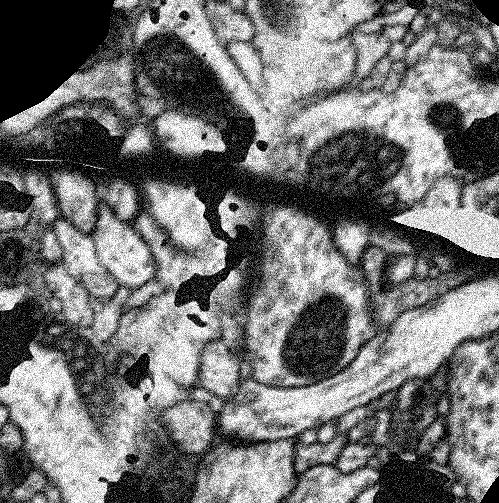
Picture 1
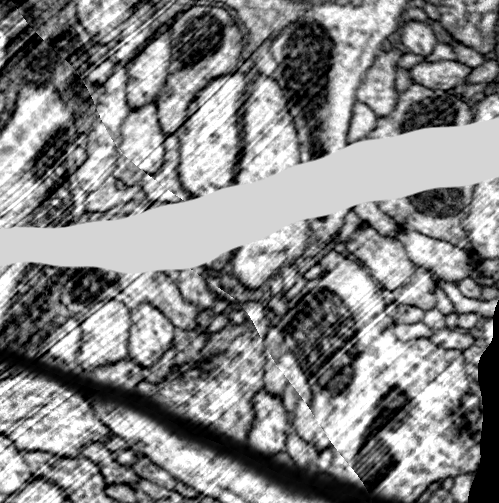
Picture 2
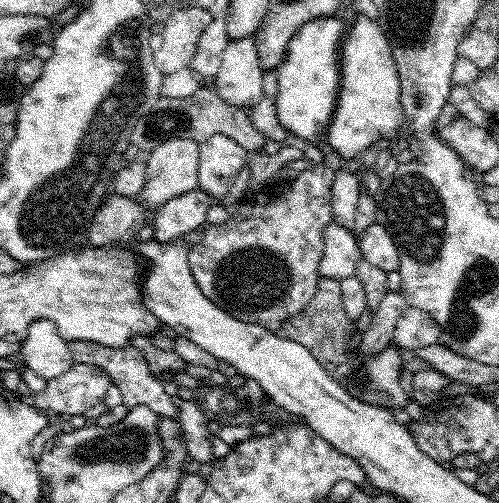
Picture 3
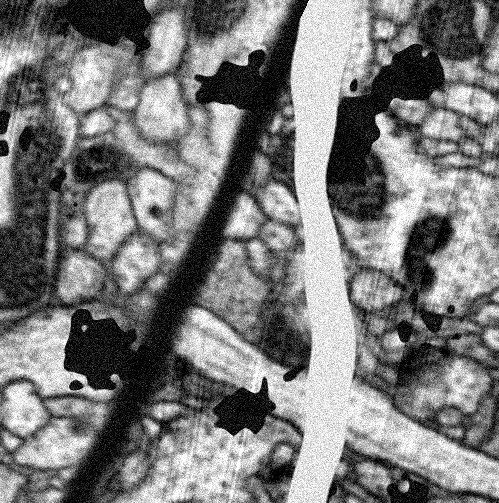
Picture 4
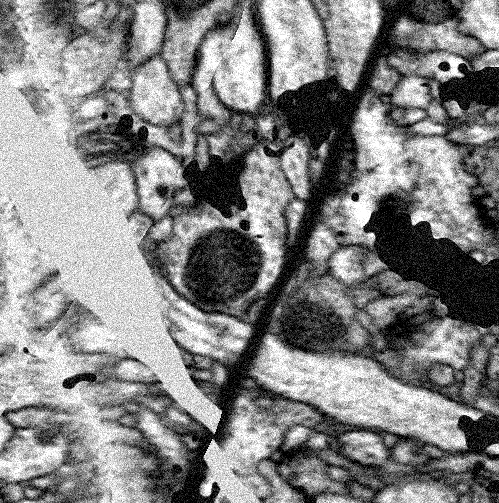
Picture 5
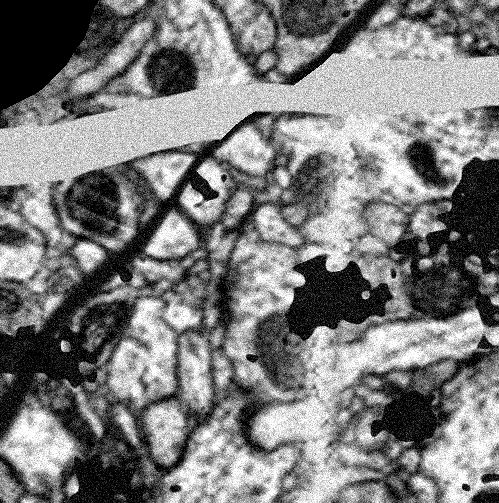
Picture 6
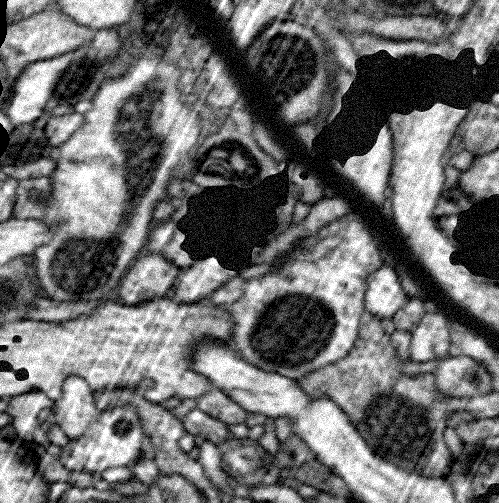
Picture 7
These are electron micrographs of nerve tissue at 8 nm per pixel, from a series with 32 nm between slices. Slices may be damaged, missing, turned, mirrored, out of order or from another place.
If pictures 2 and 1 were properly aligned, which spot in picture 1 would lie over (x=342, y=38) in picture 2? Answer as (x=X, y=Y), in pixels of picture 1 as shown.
(x=174, y=25)

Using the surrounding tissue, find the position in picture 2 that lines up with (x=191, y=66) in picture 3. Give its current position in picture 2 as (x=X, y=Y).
(x=115, y=177)

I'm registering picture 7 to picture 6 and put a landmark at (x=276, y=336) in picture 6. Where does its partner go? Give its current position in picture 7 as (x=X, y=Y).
(x=290, y=309)

